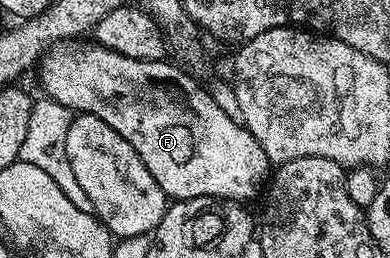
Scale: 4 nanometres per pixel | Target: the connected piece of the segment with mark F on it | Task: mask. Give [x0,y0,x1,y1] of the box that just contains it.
[36,39,272,203]

